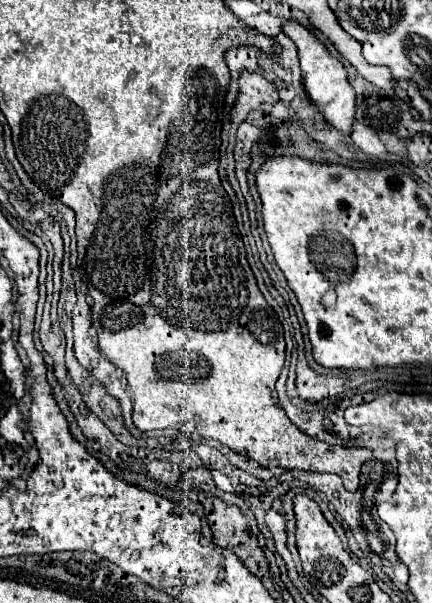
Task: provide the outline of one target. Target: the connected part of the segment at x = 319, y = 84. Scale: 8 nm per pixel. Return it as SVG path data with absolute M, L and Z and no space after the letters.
M287 20L283 24L283 32L297 46L299 62L301 62L301 72L303 72L303 86L307 90L307 96L313 100L313 104L323 114L323 118L327 120L327 124L331 124L333 128L337 128L341 134L351 134L353 132L353 122L355 122L355 90L353 90L353 86L347 80L347 70L297 20Z

